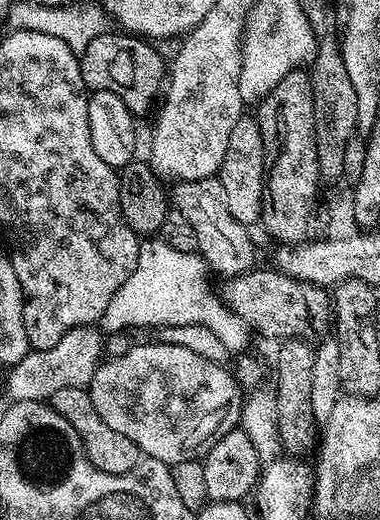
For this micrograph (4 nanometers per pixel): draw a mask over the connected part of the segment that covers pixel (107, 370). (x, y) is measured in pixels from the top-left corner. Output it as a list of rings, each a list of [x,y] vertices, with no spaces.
[[[141,343],[128,353],[107,358],[92,376],[88,390],[96,413],[104,425],[136,441],[143,456],[167,465],[202,459],[223,430],[222,422],[239,422],[237,378],[190,347]]]

